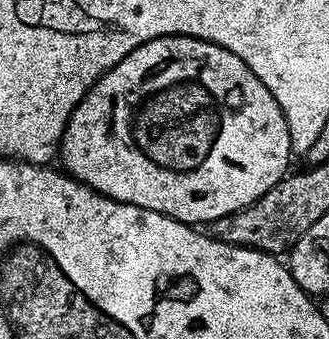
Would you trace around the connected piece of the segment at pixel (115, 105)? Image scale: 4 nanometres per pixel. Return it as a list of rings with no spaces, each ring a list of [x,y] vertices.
[[[167,35],[158,37],[154,41],[146,41],[146,45],[138,45],[118,65],[110,68],[98,82],[92,86],[82,97],[82,101],[74,109],[70,121],[66,125],[64,135],[60,138],[59,162],[63,170],[77,179],[79,183],[85,183],[92,191],[100,195],[110,197],[114,201],[133,203],[142,209],[154,209],[154,213],[162,213],[166,217],[174,217],[183,223],[193,225],[210,225],[218,217],[226,217],[246,205],[250,205],[258,197],[265,195],[276,183],[284,178],[289,170],[288,159],[293,158],[292,146],[290,145],[290,133],[286,125],[286,117],[282,109],[278,109],[278,101],[254,77],[254,73],[230,49],[222,49],[222,45],[214,45],[210,41],[202,41],[198,37],[186,37],[185,35]]]

